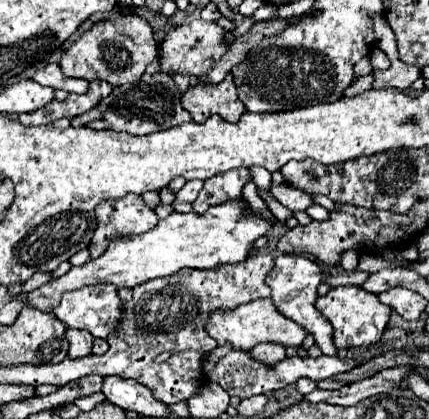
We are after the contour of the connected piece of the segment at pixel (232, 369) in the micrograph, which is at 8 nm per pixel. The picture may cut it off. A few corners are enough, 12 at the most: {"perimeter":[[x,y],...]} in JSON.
{"perimeter":[[216,346],[204,376],[230,396],[250,398],[342,374],[360,362],[340,356],[284,358]]}

